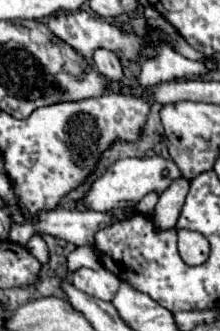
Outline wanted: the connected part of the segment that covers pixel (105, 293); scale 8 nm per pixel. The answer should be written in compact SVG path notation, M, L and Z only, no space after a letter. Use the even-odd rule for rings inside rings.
M83 267L83 269L75 271L71 279L79 291L83 291L91 297L97 297L101 301L111 301L121 285L121 281L117 277L113 277L113 273L109 273L107 269L93 271L93 269Z

